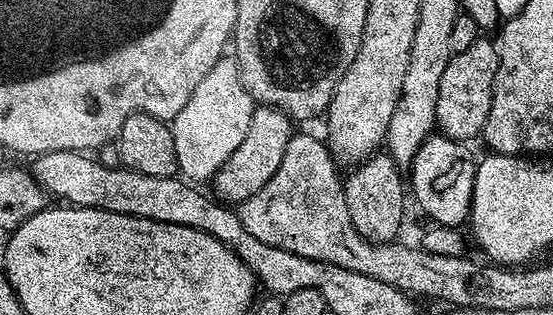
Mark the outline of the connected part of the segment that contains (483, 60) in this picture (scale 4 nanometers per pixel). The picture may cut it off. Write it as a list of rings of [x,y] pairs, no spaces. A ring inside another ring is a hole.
[[[488,38],[471,42],[467,50],[450,55],[447,70],[443,70],[443,78],[439,82],[439,98],[435,102],[436,127],[440,135],[473,142],[476,136],[478,139],[484,133],[487,114],[491,114],[491,98],[498,70],[499,48]]]

